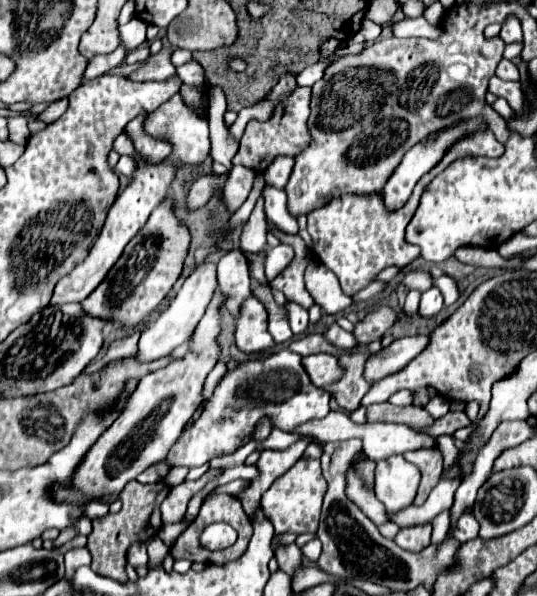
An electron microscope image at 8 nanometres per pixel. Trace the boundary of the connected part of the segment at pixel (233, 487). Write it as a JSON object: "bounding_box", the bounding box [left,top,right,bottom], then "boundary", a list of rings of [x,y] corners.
{"bounding_box":[206,479,250,499],"boundary":[[[238,479],[234,480],[226,485],[216,488],[210,494],[207,495],[206,499],[217,493],[226,493],[232,496],[236,496],[239,492],[241,492],[244,488],[246,488],[250,484],[250,480]]]}

